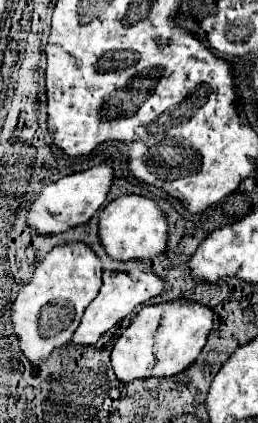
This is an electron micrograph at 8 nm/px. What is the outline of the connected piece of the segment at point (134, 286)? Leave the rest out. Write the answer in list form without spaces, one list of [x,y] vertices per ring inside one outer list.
[[[152,268],[136,270],[134,276],[128,274],[128,272],[110,272],[110,270],[106,270],[102,280],[104,280],[104,284],[102,284],[98,296],[88,304],[88,308],[84,312],[84,318],[82,318],[78,330],[72,336],[72,340],[76,344],[94,344],[94,342],[98,342],[100,334],[108,332],[114,324],[118,324],[122,318],[126,318],[136,306],[140,306],[146,300],[158,296],[166,286],[166,282]]]

